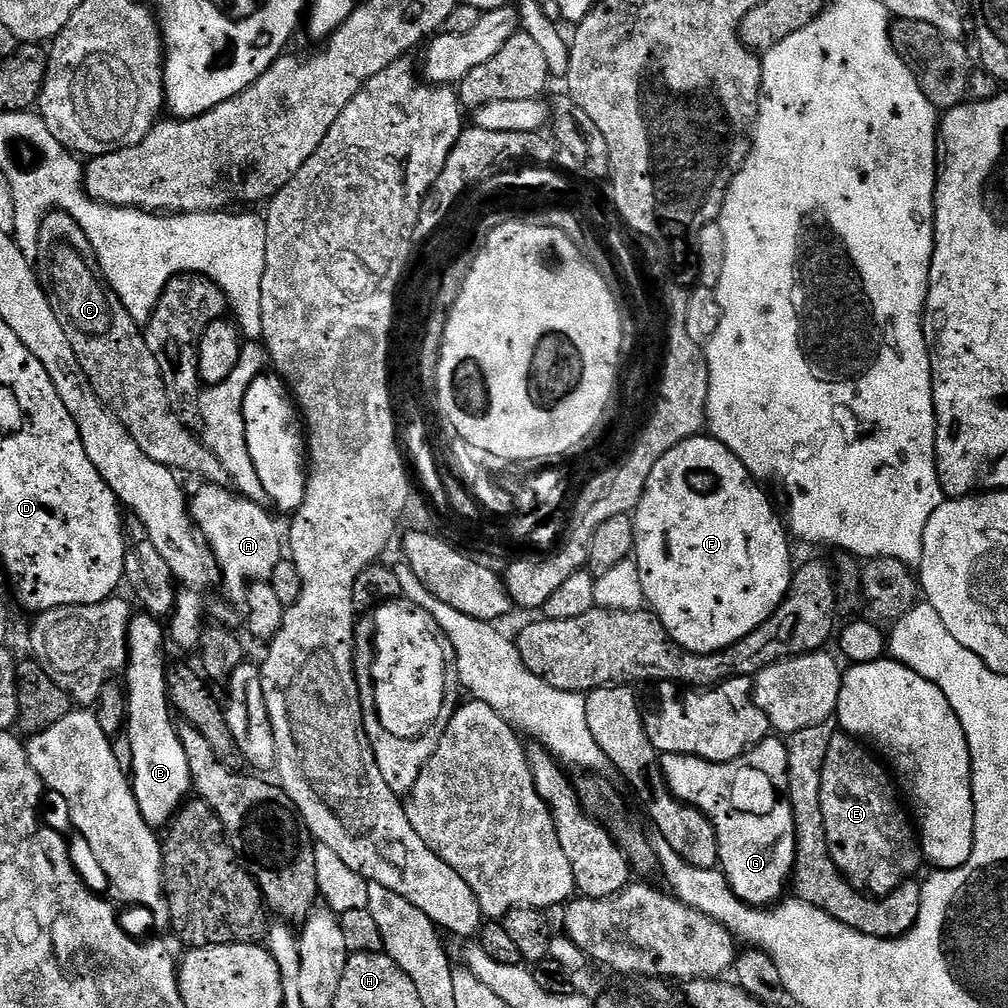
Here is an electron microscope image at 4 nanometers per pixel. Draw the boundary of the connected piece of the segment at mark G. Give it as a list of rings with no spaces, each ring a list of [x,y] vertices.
[[[783,739],[763,740],[744,755],[725,764],[711,764],[709,760],[686,754],[663,754],[660,769],[670,790],[683,804],[694,806],[710,818],[718,834],[718,868],[730,882],[736,897],[756,908],[775,905],[785,895],[784,887],[787,884],[789,887],[796,867],[796,819],[788,793],[787,743]]]

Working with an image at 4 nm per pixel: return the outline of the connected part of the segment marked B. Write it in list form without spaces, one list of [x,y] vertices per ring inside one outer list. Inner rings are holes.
[[[147,614],[133,615],[128,624],[128,666],[126,691],[128,693],[128,723],[126,737],[132,751],[130,779],[138,798],[138,810],[151,828],[160,830],[171,825],[175,815],[193,791],[186,750],[182,750],[177,725],[172,725],[174,712],[168,698],[169,660],[164,653],[166,628],[159,619]]]

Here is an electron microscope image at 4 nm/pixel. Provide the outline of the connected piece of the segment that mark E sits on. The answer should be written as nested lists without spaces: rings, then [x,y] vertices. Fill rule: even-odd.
[[[838,730],[834,738],[830,738],[830,750],[826,750],[822,766],[822,822],[826,822],[826,842],[830,846],[830,858],[834,858],[834,866],[838,866],[838,870],[858,891],[873,898],[888,896],[901,884],[911,881],[915,877],[912,875],[922,865],[917,829],[898,795],[889,769],[861,741],[843,730]]]

